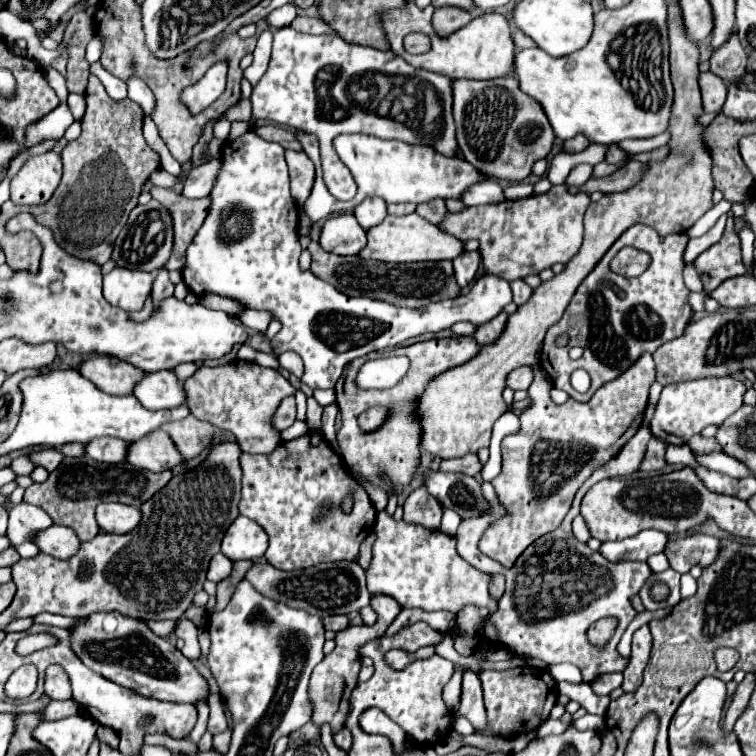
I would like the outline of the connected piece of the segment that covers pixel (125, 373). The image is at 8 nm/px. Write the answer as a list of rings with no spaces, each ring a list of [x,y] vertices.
[[[108,355],[84,361],[78,371],[108,395],[132,395],[136,383],[146,375],[142,369]]]

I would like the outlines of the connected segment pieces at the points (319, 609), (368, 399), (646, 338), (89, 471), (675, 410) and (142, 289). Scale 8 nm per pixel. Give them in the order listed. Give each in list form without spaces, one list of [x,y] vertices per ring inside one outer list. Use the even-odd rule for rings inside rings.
[[[260,563],[260,567],[252,567],[248,571],[246,579],[260,595],[294,609],[304,609],[316,617],[328,617],[336,613],[348,615],[352,611],[360,611],[366,625],[374,625],[378,619],[370,607],[370,593],[366,589],[364,569],[358,563],[320,563],[302,571],[280,571],[270,563]]]
[[[450,337],[450,339],[430,339],[430,341],[420,341],[408,347],[398,347],[392,353],[394,355],[406,355],[410,357],[410,371],[408,377],[400,381],[400,385],[385,390],[362,390],[356,383],[356,375],[360,367],[366,360],[372,359],[371,353],[355,359],[344,367],[342,377],[336,383],[336,405],[342,415],[342,427],[336,433],[336,443],[342,459],[346,465],[364,481],[372,483],[374,487],[384,489],[386,493],[390,491],[404,491],[410,481],[416,475],[416,469],[420,465],[420,437],[422,437],[422,425],[418,417],[418,401],[420,395],[424,393],[426,385],[442,375],[448,369],[454,369],[458,365],[468,363],[468,359],[474,359],[480,353],[480,345],[476,343],[474,337]],[[382,405],[388,409],[386,421],[370,433],[360,431],[358,427],[358,415],[364,413],[368,407]]]
[[[632,225],[628,227],[614,245],[606,251],[606,255],[600,259],[600,263],[592,269],[592,273],[582,281],[582,287],[574,293],[564,317],[552,325],[546,333],[540,365],[550,375],[556,389],[566,391],[576,401],[588,401],[598,387],[604,383],[616,379],[620,373],[624,373],[628,367],[632,367],[644,353],[654,353],[660,345],[666,341],[672,341],[680,335],[684,335],[686,327],[692,321],[692,307],[688,303],[690,289],[684,283],[684,249],[688,243],[688,233],[670,233],[666,237],[660,237],[652,227],[648,225]],[[622,247],[636,247],[652,255],[652,263],[648,271],[644,271],[640,277],[622,277],[616,275],[610,269],[610,261]],[[602,279],[614,281],[618,289],[624,291],[624,297],[618,297],[608,287],[598,287]],[[560,335],[568,335],[570,341],[566,347],[556,345],[556,339]],[[580,345],[584,347],[584,355],[578,361],[572,361],[568,357],[570,347]],[[576,369],[584,369],[592,377],[592,385],[586,393],[578,393],[570,385],[570,375]]]
[[[64,457],[60,467],[54,469],[44,483],[34,483],[24,491],[24,501],[44,509],[56,525],[68,525],[76,531],[82,541],[90,541],[100,531],[96,525],[94,509],[106,501],[118,501],[140,507],[154,493],[158,493],[172,479],[172,471],[160,475],[132,467],[130,463],[106,465],[90,457]]]
[[[708,377],[688,383],[674,383],[662,389],[650,429],[654,437],[670,445],[686,445],[688,439],[708,425],[720,425],[726,417],[740,409],[746,387],[736,377]]]
[[[114,267],[104,275],[104,299],[124,311],[140,311],[152,291],[152,273]]]

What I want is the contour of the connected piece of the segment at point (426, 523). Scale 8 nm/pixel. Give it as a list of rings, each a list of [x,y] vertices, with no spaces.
[[[420,487],[408,495],[403,505],[403,520],[406,523],[416,523],[426,529],[438,529],[440,519],[442,519],[442,507],[430,505],[430,495],[426,487]]]

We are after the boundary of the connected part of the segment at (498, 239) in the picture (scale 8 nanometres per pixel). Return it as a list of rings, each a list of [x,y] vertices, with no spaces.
[[[564,185],[552,187],[548,193],[532,195],[520,201],[502,201],[498,205],[468,207],[460,213],[448,215],[444,231],[468,241],[478,239],[486,275],[496,275],[508,283],[538,275],[554,263],[568,263],[582,245],[582,217],[590,197],[586,193],[568,193]]]

